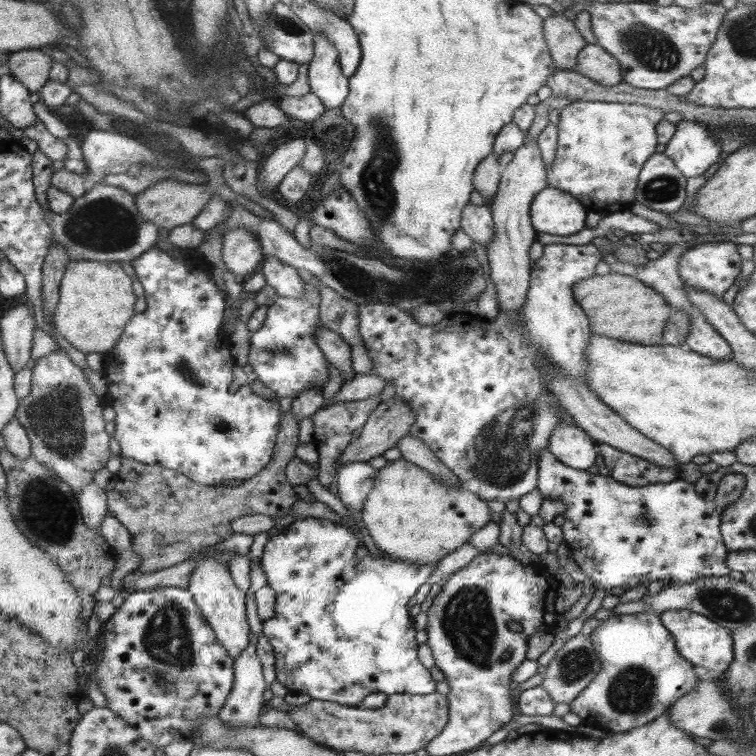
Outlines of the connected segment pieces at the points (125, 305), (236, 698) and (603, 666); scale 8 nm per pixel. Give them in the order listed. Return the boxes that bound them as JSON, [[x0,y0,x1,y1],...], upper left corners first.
[[53,260,136,354],[216,644,265,728],[569,610,699,734]]

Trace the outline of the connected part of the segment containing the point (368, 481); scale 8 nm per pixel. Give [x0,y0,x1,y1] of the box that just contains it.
[334,461,376,516]

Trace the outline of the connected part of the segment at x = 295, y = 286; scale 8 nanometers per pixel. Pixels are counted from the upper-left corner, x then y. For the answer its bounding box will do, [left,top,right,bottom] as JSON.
[260,256,304,298]

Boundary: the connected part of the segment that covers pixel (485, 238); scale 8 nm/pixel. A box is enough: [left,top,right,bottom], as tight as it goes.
[459,204,493,251]

